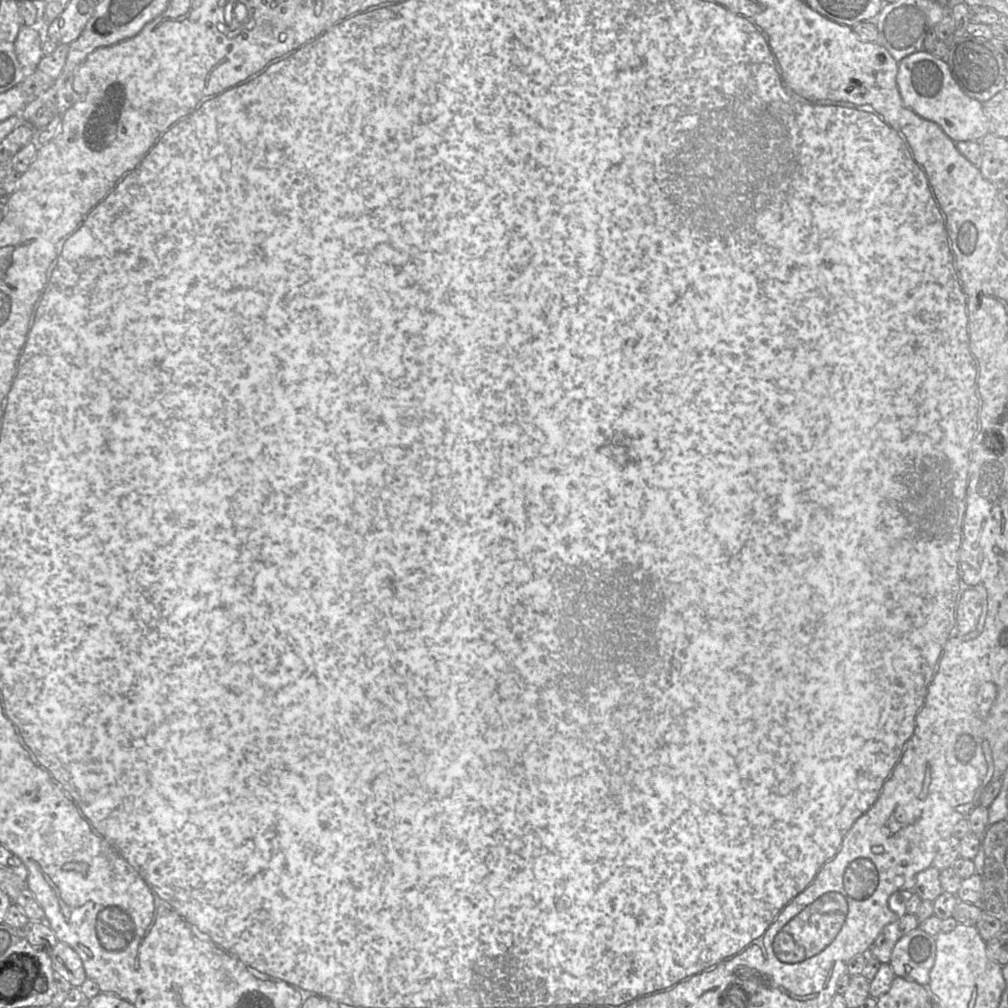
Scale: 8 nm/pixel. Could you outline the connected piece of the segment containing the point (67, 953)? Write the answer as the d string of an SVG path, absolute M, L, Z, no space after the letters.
M58 941L50 951L54 966L72 987L80 987L87 976L80 956L67 944Z

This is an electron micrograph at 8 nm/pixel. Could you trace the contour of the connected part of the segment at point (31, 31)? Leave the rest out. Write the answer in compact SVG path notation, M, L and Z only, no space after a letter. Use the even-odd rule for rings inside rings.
M42 24L20 28L15 41L15 53L25 72L33 73L42 59L42 43L44 41Z

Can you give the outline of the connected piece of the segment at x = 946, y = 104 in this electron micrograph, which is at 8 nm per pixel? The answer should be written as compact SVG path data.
M927 51L913 53L898 63L896 80L905 106L936 123L954 142L980 141L989 132L983 103L960 89L945 60Z

